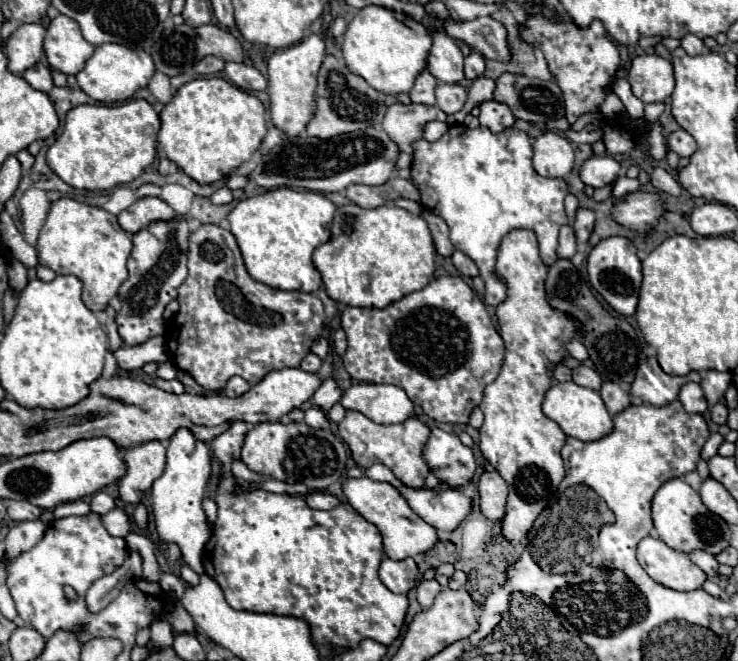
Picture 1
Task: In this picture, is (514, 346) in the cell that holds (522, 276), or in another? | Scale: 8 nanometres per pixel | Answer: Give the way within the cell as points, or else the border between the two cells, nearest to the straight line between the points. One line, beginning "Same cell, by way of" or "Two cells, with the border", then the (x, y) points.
Same cell, by way of (522, 305)

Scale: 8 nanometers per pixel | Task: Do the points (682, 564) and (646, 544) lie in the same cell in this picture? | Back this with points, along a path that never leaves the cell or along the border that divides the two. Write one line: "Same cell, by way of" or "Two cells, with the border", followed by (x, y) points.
Same cell, by way of (665, 553)

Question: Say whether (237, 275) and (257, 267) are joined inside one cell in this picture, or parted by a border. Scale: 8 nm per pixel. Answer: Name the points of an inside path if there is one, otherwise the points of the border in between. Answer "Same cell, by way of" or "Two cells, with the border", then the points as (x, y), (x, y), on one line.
Two cells, with the border (228, 227), (237, 239), (247, 272), (253, 280), (267, 284), (267, 286), (277, 290), (316, 293)

